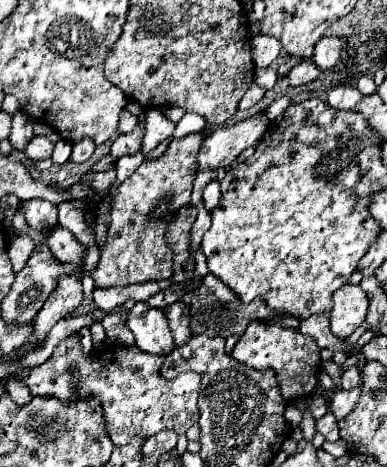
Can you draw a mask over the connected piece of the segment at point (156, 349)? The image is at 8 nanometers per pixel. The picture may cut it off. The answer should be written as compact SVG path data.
M136 302L128 314L126 326L136 338L136 346L148 354L164 354L174 348L168 320L160 308L152 308L148 302Z

